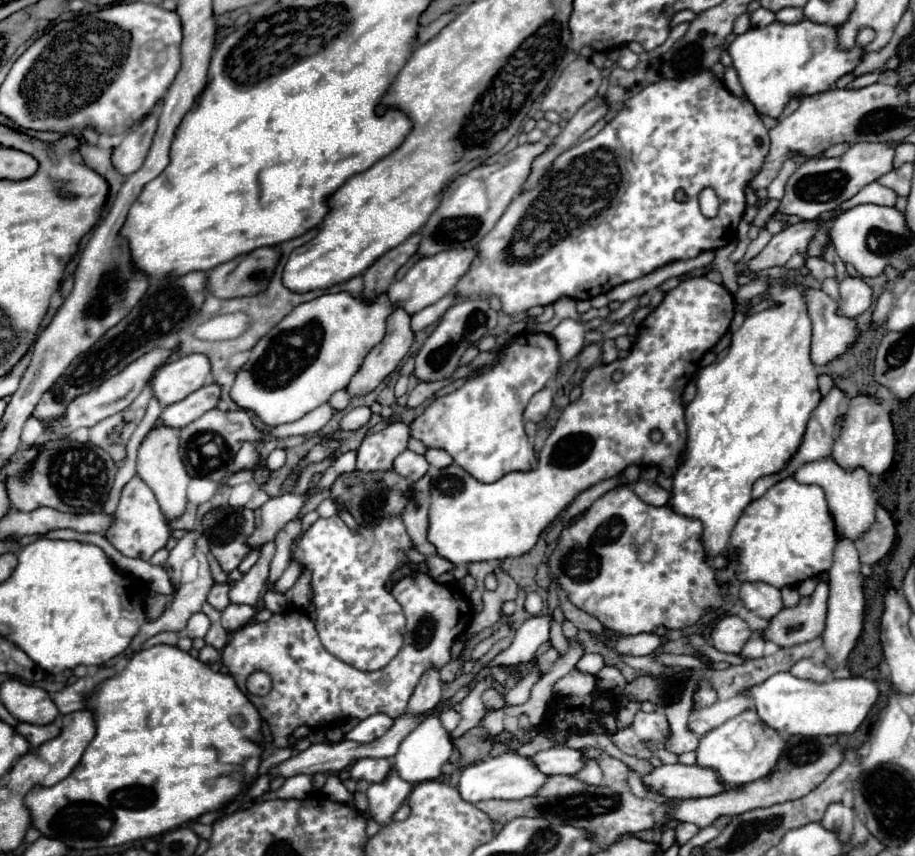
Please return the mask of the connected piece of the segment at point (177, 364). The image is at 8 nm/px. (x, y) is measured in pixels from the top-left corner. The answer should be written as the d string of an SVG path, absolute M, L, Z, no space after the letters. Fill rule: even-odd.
M186 355L166 363L152 379L152 391L160 405L172 405L206 385L210 379L210 361L206 355Z

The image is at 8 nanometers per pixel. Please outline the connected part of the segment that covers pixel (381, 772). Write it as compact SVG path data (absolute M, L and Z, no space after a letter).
M364 757L358 759L356 763L350 765L350 777L352 779L366 779L368 783L374 781L382 781L382 777L386 777L386 773L392 769L390 759L374 759L374 757Z

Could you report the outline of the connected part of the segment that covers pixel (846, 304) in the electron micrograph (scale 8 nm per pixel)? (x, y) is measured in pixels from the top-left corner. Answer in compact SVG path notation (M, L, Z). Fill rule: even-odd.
M846 277L844 281L840 281L838 315L854 319L866 309L870 309L872 301L872 289L860 277Z

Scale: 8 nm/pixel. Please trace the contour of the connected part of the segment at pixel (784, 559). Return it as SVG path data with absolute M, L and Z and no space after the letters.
M788 477L770 487L758 501L752 501L744 509L728 545L730 551L740 551L736 577L740 581L756 581L742 583L742 603L758 617L774 617L774 613L782 609L778 589L798 585L810 577L826 573L830 569L834 541L834 519L830 517L824 493L818 485L802 485L794 477Z

